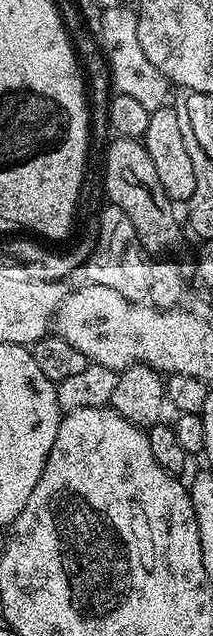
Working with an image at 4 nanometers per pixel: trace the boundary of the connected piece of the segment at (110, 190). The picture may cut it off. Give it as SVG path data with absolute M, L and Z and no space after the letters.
M112 139L107 148L107 165L103 168L103 184L107 187L107 200L115 204L133 222L139 241L151 254L167 254L179 240L179 224L175 221L173 201L167 197L153 167L153 158L137 140Z

